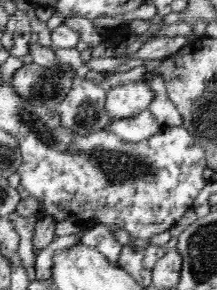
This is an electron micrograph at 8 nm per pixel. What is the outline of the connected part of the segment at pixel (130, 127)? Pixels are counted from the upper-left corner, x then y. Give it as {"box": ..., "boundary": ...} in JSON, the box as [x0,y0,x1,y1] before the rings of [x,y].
{"box":[108,109,161,143],"boundary":[[[148,109],[134,117],[113,119],[108,129],[121,140],[140,143],[140,141],[156,135],[161,126]]]}

